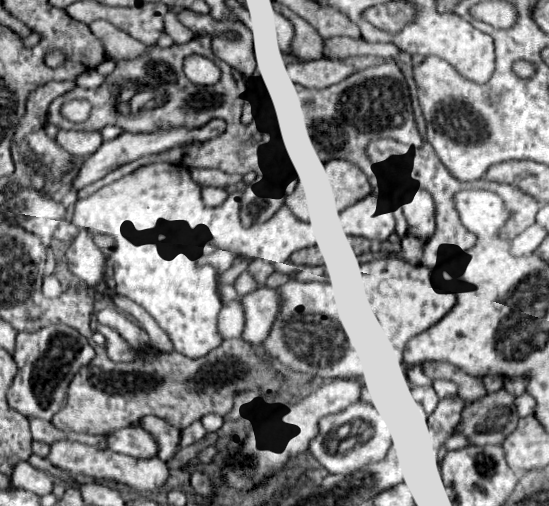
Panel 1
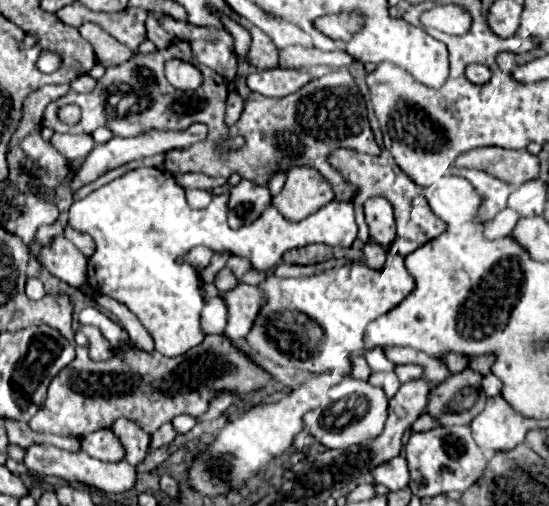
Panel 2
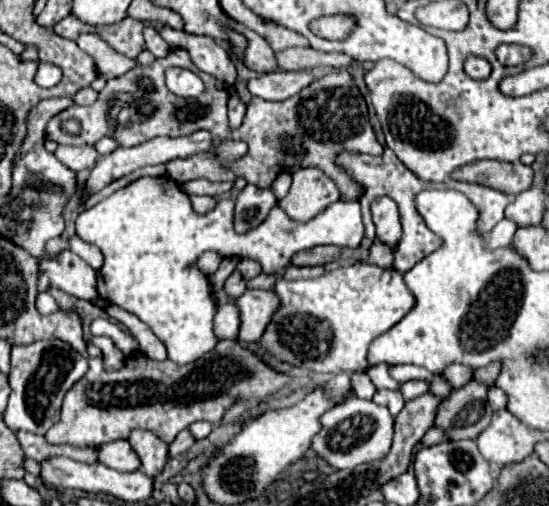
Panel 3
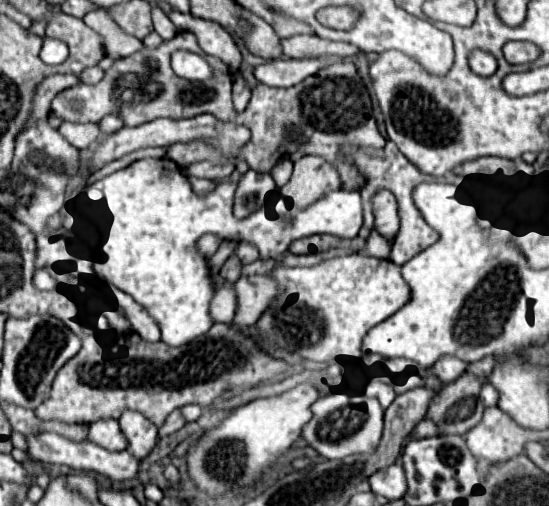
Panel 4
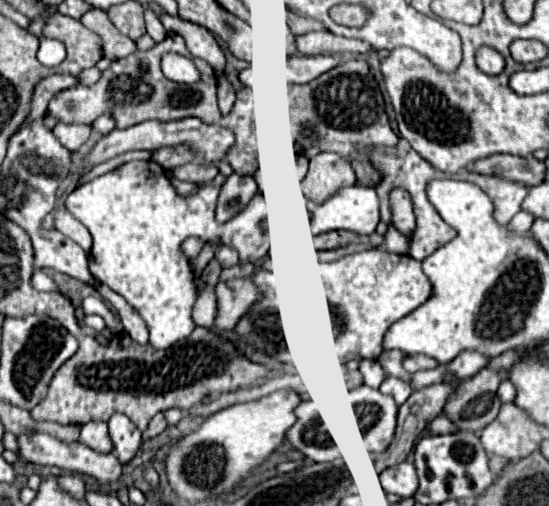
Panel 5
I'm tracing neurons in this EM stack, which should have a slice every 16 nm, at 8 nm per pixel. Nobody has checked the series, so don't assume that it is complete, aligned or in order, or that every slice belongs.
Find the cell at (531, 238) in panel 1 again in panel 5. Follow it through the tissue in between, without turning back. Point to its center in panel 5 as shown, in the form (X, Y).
(523, 223)

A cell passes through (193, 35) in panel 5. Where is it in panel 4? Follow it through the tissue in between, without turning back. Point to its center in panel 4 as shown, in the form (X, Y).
(216, 40)

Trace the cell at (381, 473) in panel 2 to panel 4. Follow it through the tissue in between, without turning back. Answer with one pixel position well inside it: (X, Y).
(391, 482)

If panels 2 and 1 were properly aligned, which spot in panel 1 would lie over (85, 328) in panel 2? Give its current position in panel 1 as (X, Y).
(103, 328)

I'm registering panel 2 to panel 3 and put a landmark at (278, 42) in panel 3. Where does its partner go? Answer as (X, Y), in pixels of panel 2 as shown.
(280, 38)

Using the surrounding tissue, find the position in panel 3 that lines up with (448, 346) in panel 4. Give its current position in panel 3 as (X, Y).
(455, 351)

